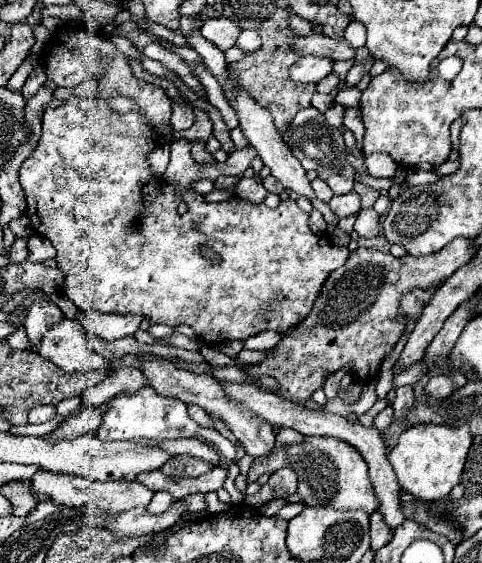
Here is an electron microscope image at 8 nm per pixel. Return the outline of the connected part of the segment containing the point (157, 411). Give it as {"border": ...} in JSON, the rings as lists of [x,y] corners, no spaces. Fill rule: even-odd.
{"border":[[[151,385],[137,389],[135,393],[117,393],[109,401],[109,409],[103,415],[101,427],[97,431],[97,437],[101,441],[129,441],[129,439],[179,439],[179,437],[205,437],[209,445],[214,445],[219,453],[227,460],[235,461],[236,448],[227,438],[223,437],[215,429],[203,429],[199,427],[189,415],[187,405],[173,397],[161,397],[151,389]]]}

